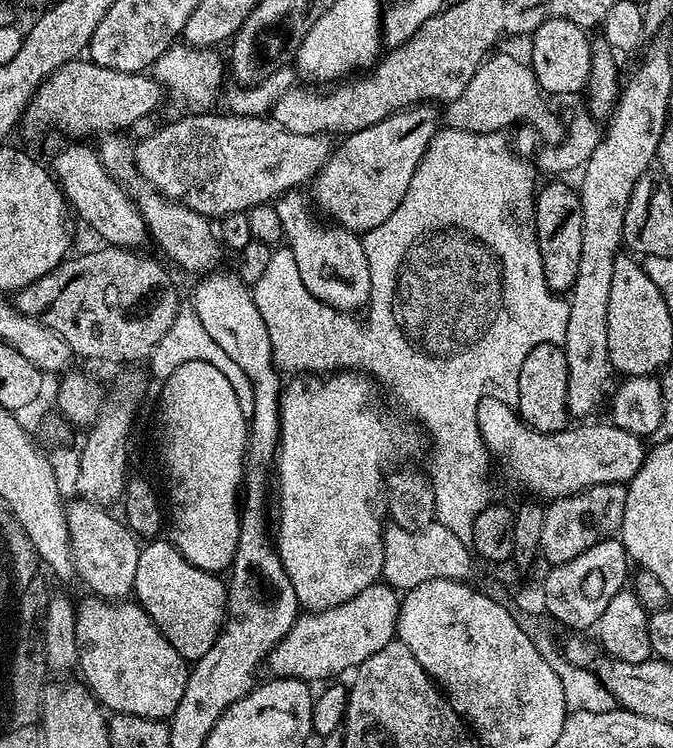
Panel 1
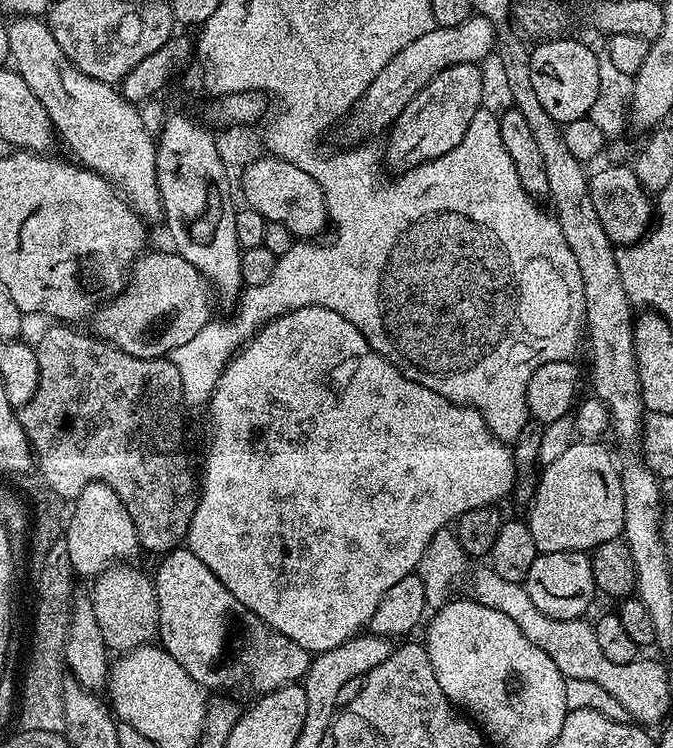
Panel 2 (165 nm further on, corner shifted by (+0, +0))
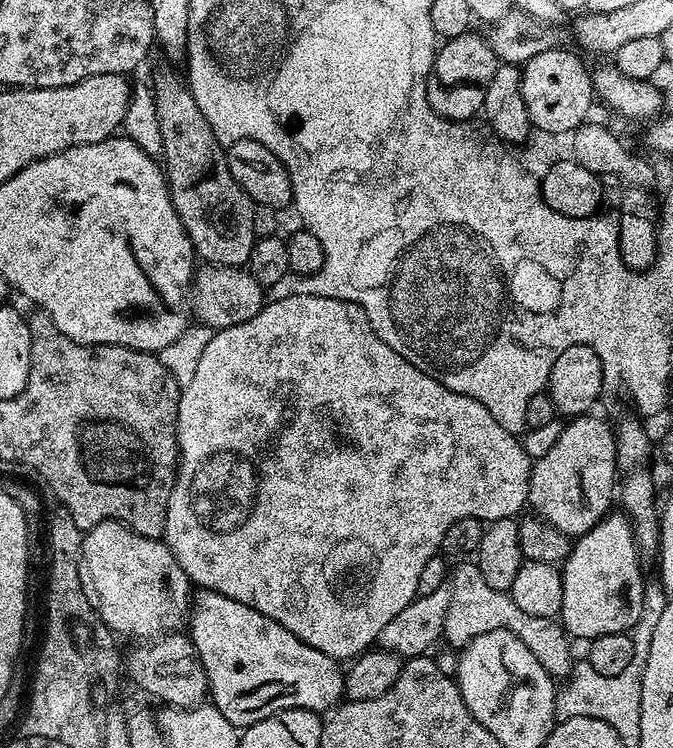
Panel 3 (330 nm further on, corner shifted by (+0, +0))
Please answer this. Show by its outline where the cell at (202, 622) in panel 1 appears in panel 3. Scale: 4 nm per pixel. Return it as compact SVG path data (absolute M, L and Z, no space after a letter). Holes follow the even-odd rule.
M197 591L190 601L186 632L206 670L211 703L226 718L226 722L238 730L249 728L254 722L262 722L262 718L270 718L270 714L291 708L305 708L324 714L345 699L344 672L338 661L290 634L290 630L274 622L274 618L266 618L266 614L242 602L234 602L234 598L226 598L226 594Z

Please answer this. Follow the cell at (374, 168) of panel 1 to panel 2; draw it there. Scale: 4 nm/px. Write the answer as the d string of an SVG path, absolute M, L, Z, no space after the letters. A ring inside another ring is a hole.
M470 63L447 67L410 100L410 106L406 106L402 114L398 114L387 133L388 160L396 170L407 170L432 161L462 142L474 114L483 105L484 80L480 70L479 65Z

